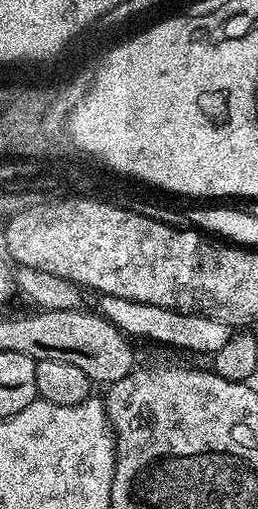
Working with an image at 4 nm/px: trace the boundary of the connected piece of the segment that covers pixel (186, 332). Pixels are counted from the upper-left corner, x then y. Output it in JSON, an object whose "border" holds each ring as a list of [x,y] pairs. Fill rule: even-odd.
{"border":[[[102,295],[98,298],[97,312],[113,327],[117,327],[128,337],[139,341],[156,341],[159,345],[168,345],[171,349],[184,349],[187,353],[208,353],[214,355],[231,337],[232,326],[209,319],[200,313],[182,313],[165,307],[153,307],[153,303],[137,303],[121,299],[117,295]]]}

